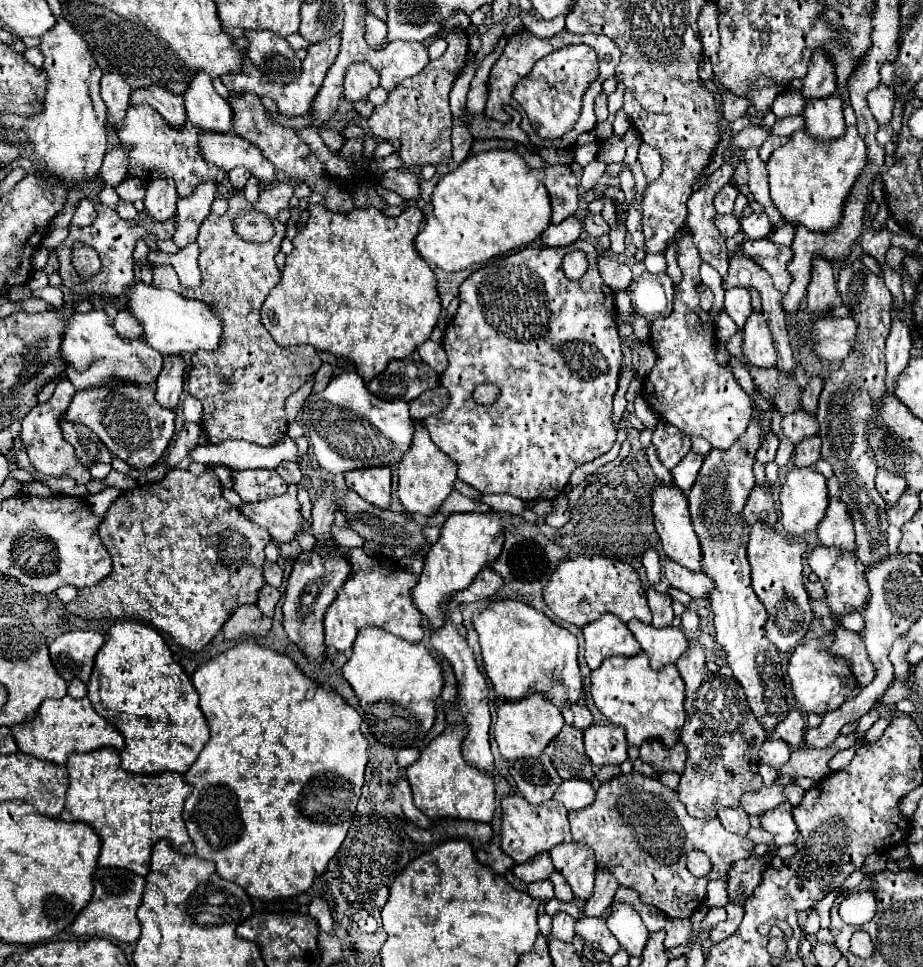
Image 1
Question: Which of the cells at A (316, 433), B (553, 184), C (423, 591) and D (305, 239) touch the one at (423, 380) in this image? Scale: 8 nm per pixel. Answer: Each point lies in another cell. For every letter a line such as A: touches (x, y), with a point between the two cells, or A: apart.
A: touches (383, 398)
B: apart
C: apart
D: touches (387, 365)

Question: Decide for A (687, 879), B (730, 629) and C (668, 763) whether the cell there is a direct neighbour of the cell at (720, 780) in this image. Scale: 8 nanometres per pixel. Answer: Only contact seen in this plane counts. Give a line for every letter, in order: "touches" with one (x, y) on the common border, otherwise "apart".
A: touches (687, 809)
B: touches (748, 707)
C: touches (686, 756)

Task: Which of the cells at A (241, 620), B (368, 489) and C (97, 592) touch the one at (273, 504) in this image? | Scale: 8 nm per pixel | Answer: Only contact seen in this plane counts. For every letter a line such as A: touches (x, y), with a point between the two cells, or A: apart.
A: apart
B: apart
C: touches (255, 522)

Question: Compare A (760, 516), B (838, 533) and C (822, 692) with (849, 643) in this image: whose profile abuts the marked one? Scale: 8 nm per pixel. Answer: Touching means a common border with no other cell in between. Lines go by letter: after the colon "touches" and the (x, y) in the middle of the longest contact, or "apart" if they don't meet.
A: apart
B: apart
C: touches (848, 665)

